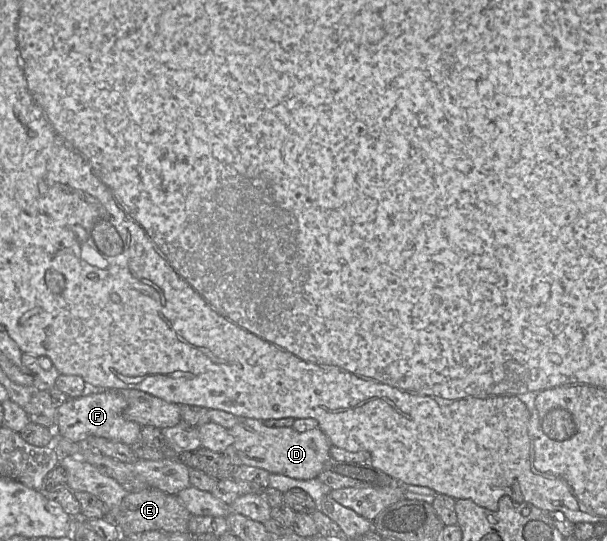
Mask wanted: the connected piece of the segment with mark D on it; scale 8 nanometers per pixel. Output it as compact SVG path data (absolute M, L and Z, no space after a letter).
M240 419L228 430L234 442L223 454L236 466L246 465L264 469L270 474L280 474L298 480L317 478L330 460L331 443L327 435L319 428L297 432L292 427L268 427L262 420Z

